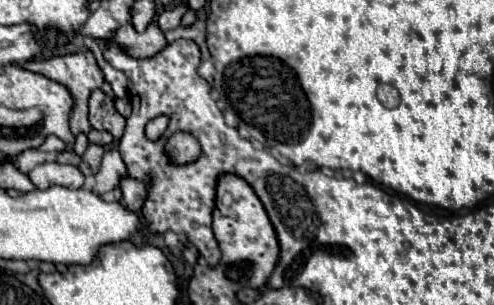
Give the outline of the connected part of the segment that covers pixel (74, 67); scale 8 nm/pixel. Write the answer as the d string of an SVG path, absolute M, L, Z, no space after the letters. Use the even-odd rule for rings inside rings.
M84 50L84 52L76 52L76 54L66 54L66 56L52 56L48 60L28 60L22 64L26 70L30 72L38 72L62 86L68 88L68 92L74 98L74 110L70 114L70 130L74 136L78 136L80 132L88 132L88 96L92 90L100 88L104 82L104 72L96 62L96 56L92 50Z

